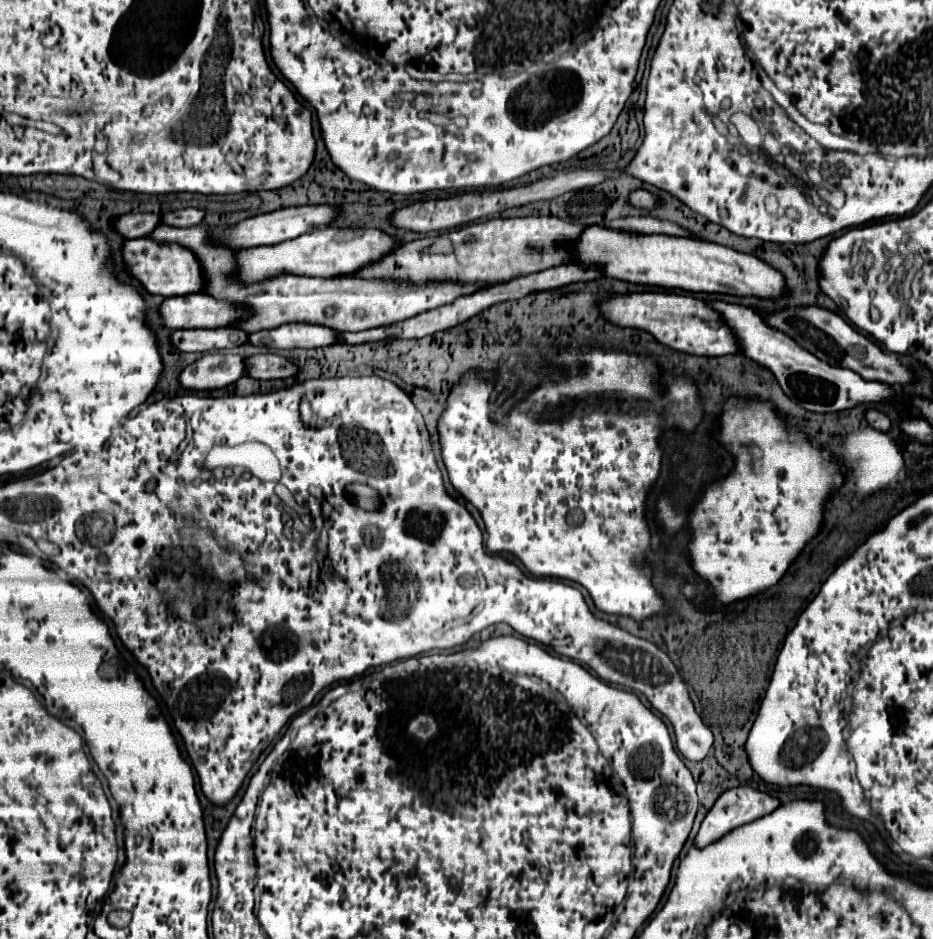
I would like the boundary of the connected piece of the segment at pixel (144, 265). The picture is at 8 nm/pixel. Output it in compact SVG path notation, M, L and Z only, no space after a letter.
M148 237L144 239L128 239L122 245L122 261L130 277L138 279L142 287L152 295L172 297L172 295L188 295L202 291L202 275L196 257L180 245L156 243Z

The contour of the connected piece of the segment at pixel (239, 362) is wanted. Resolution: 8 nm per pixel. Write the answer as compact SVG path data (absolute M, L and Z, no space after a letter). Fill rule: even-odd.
M204 355L202 359L188 365L178 381L186 389L220 389L230 383L236 383L244 377L246 365L240 355Z

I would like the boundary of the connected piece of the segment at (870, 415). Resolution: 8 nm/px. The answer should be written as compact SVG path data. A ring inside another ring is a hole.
M866 409L866 411L864 411L864 417L866 417L866 421L868 421L872 427L876 427L876 429L884 429L884 431L890 431L890 429L892 429L890 419L888 419L882 411L878 411L878 409Z

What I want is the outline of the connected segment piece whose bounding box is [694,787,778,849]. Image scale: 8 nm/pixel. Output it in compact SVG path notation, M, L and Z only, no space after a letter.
M752 787L728 789L718 797L714 807L704 817L700 831L694 839L694 847L698 849L706 847L716 839L728 835L732 829L768 815L776 807L778 807L778 799L760 793Z

